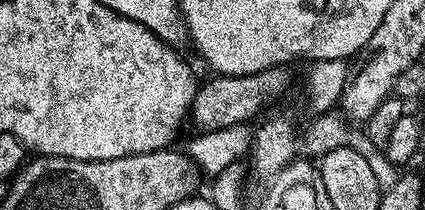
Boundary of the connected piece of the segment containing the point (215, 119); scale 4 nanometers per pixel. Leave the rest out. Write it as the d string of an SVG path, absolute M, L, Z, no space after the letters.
M287 66L261 70L257 74L248 76L221 76L212 75L212 80L207 80L198 85L195 97L191 103L189 113L190 123L199 127L200 133L216 132L234 124L247 124L251 119L274 98L278 92L283 92L291 84L291 71Z

